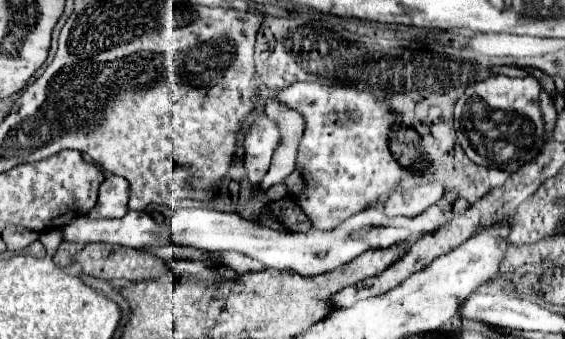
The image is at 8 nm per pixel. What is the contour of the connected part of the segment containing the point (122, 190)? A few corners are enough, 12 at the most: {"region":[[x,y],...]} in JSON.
{"region":[[107,176],[91,218],[125,216],[129,184]]}

